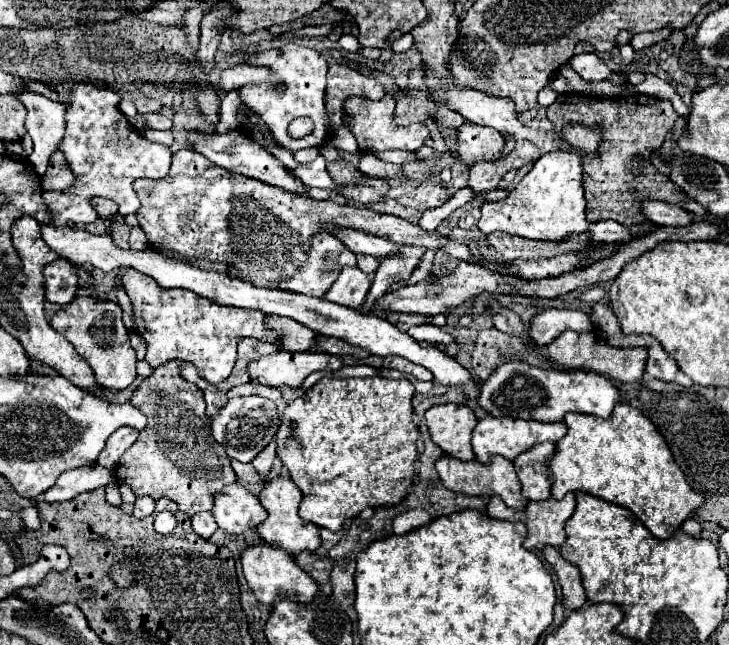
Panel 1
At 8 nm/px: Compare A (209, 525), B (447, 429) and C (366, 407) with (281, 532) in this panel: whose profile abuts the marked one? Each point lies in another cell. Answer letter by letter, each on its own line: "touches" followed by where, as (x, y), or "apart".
A: apart
B: apart
C: touches (300, 502)

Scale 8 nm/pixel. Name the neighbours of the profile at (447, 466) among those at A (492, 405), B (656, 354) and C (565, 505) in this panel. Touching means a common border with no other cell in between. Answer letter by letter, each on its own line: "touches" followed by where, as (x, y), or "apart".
A: apart
B: apart
C: touches (507, 505)

